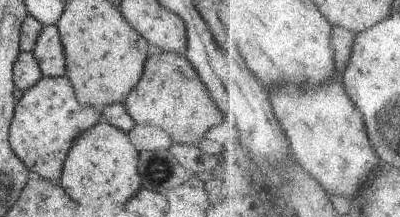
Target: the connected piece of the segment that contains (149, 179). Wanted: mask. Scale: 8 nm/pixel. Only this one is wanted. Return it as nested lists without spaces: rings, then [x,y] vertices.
[[[141,151],[139,173],[142,187],[164,195],[172,187],[184,184],[190,177],[170,151]]]

